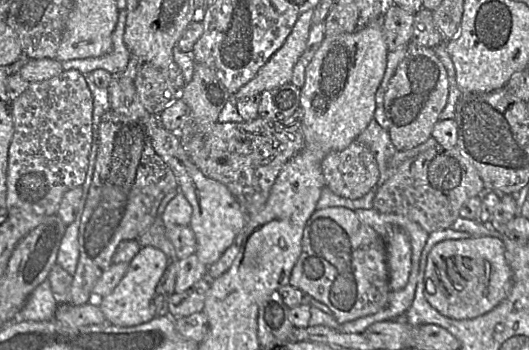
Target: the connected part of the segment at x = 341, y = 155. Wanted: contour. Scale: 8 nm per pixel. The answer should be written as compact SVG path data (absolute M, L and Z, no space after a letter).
M357 141L342 151L326 155L321 169L325 187L335 195L348 199L365 196L379 178L374 156L368 147Z

